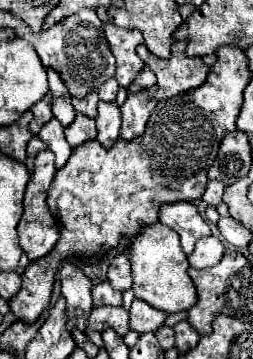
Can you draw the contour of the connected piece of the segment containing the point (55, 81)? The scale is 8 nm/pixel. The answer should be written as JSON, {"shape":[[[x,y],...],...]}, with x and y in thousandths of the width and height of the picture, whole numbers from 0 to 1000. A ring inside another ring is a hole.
{"shape":[[[186,189],[186,212],[194,212],[194,245],[209,262],[209,323],[249,345],[273,351],[296,329],[296,301],[281,290],[281,262],[265,256],[249,223],[233,217],[233,206],[209,189]]]}

